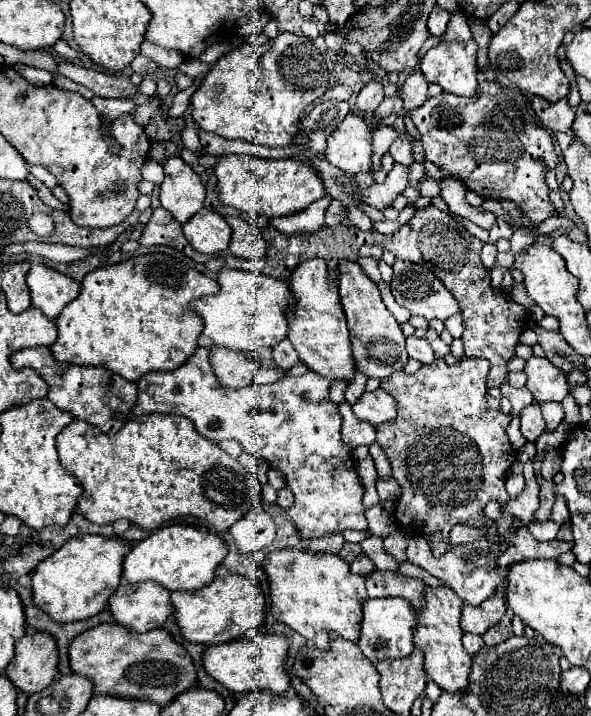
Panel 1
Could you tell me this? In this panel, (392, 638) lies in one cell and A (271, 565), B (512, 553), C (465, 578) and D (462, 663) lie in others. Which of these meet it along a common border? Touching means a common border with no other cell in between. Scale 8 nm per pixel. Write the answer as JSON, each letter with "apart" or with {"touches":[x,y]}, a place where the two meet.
{"A":{"touches":[361,620]},"B":"apart","C":"apart","D":{"touches":[415,628]}}

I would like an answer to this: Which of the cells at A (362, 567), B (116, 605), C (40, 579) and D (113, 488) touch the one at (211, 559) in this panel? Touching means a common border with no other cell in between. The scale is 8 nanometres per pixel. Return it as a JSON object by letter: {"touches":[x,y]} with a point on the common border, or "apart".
{"A":"apart","B":{"touches":[147,580]},"C":{"touches":[123,561]},"D":{"touches":[211,529]}}

